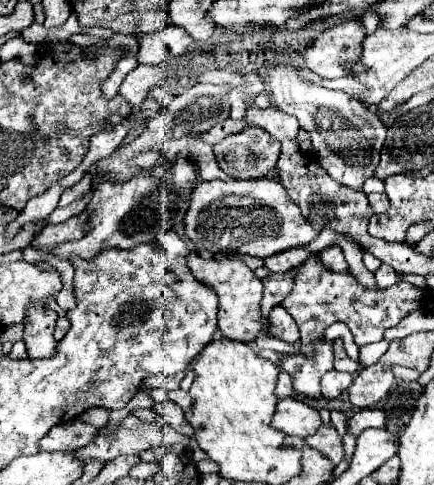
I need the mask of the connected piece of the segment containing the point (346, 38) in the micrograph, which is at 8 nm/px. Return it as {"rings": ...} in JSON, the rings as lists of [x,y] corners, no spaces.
{"rings":[[[347,20],[335,24],[333,28],[327,28],[323,34],[309,42],[303,54],[305,64],[311,72],[319,74],[321,78],[347,76],[347,70],[343,68],[345,62],[353,64],[353,70],[359,72],[361,66],[357,62],[361,56],[363,38],[365,30],[361,22]]]}

